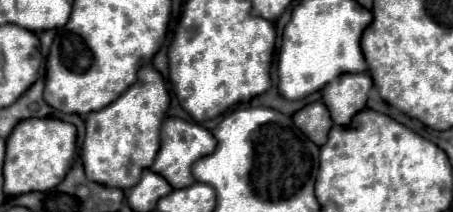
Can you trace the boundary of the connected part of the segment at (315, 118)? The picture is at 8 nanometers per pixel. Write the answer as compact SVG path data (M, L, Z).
M316 101L294 113L294 125L298 125L298 129L302 129L302 133L306 133L310 141L324 145L332 127L332 117L326 105L322 101Z

